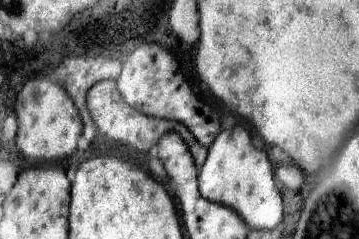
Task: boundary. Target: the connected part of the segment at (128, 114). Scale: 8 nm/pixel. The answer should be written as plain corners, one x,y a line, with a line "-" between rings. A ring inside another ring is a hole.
106,79
98,81
90,87
86,95
88,112
96,124
97,130
104,133
108,138
116,140
122,144
132,144
134,150
138,152
148,152
166,133
178,133
187,144
188,150
192,153
197,170
204,164
207,157
207,148
201,147
197,138
194,138
188,128
183,124
164,119
154,119
136,109
130,108
119,93
116,80

